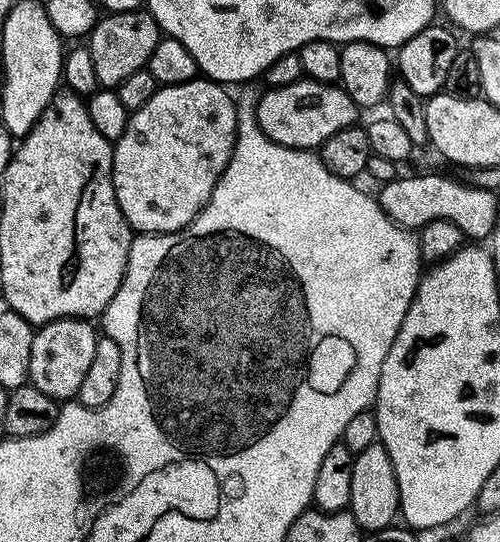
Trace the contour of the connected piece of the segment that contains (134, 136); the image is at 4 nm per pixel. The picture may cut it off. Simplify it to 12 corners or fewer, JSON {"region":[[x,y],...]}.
{"region":[[206,78],[160,86],[111,154],[128,228],[180,232],[235,148]]}

